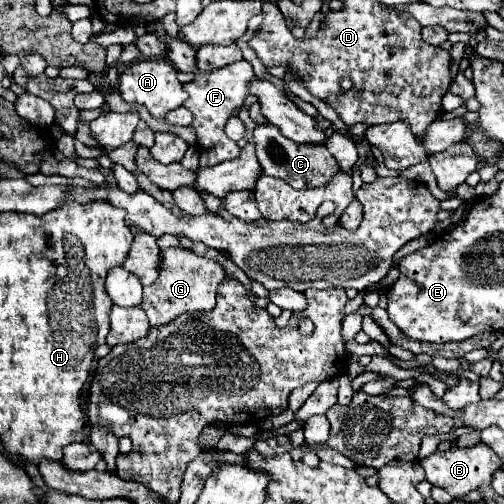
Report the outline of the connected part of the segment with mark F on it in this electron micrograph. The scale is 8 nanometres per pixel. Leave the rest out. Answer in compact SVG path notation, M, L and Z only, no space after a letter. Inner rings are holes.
M241 60L237 64L213 70L207 76L197 74L191 82L184 84L183 87L191 87L191 96L185 100L183 106L191 110L195 116L193 128L197 130L197 152L201 154L201 168L211 168L239 156L241 152L239 146L225 136L223 126L229 120L231 112L241 108L245 96L249 94L251 78L253 78L253 66L247 60Z

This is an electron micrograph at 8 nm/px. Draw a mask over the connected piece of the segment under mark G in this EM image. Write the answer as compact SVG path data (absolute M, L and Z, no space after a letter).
M183 248L163 250L161 260L163 260L163 266L161 266L161 274L157 282L143 290L141 306L151 326L167 324L185 312L207 312L215 308L217 286L221 284L221 280L227 278L225 270L217 262L209 258L199 258L191 250L183 250Z

